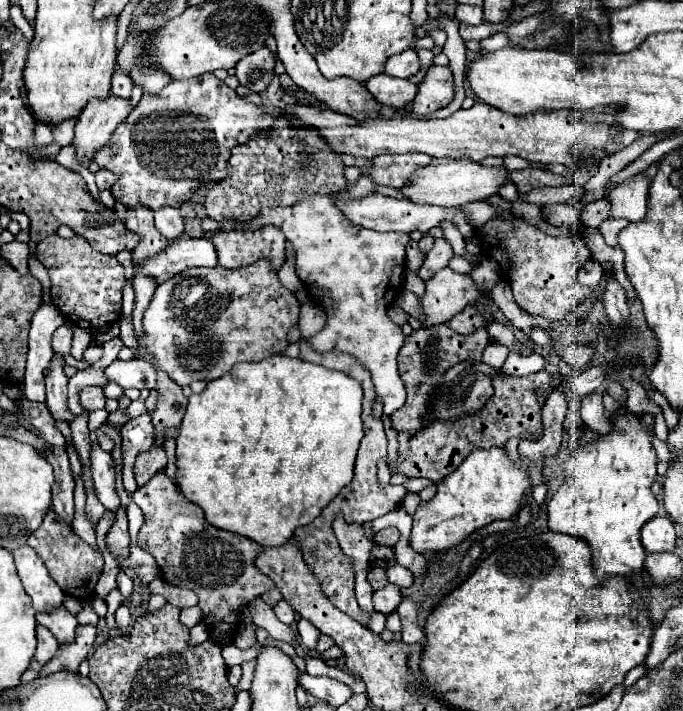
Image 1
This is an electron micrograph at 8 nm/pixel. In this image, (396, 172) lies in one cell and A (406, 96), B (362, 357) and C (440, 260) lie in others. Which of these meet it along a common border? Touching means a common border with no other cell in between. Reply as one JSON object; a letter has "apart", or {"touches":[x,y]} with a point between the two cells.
{"A":"apart","B":{"touches":[372,177]},"C":"apart"}

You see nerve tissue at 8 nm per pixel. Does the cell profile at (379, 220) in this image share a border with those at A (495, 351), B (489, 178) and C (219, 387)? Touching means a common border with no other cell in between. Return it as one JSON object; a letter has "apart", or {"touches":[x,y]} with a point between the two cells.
{"A":"apart","B":{"touches":[430,204]},"C":"apart"}

